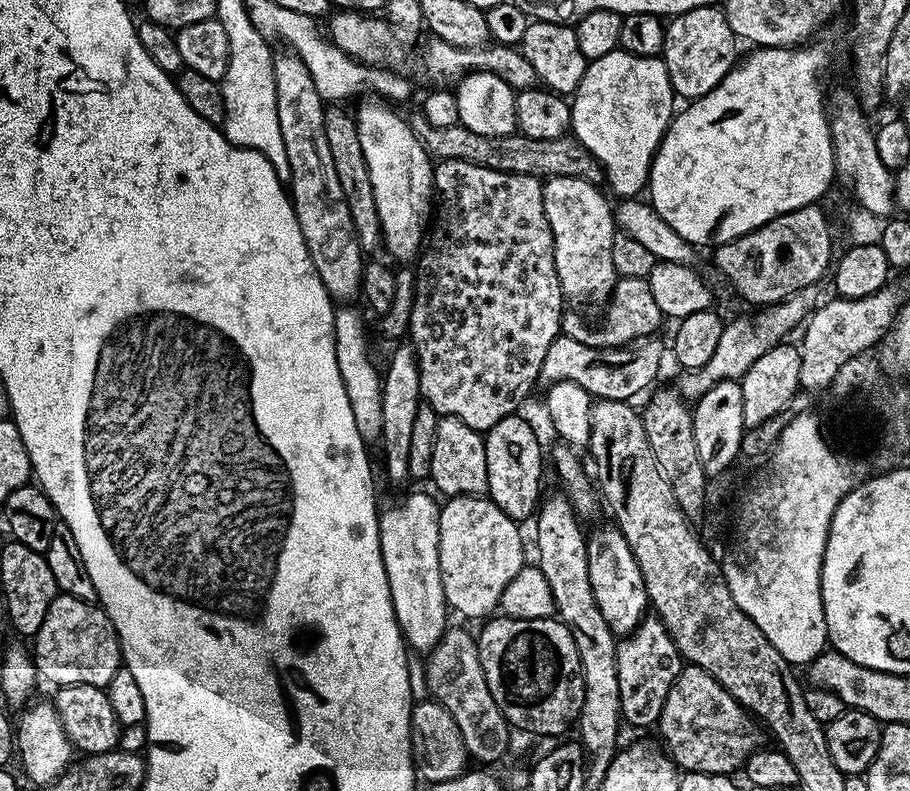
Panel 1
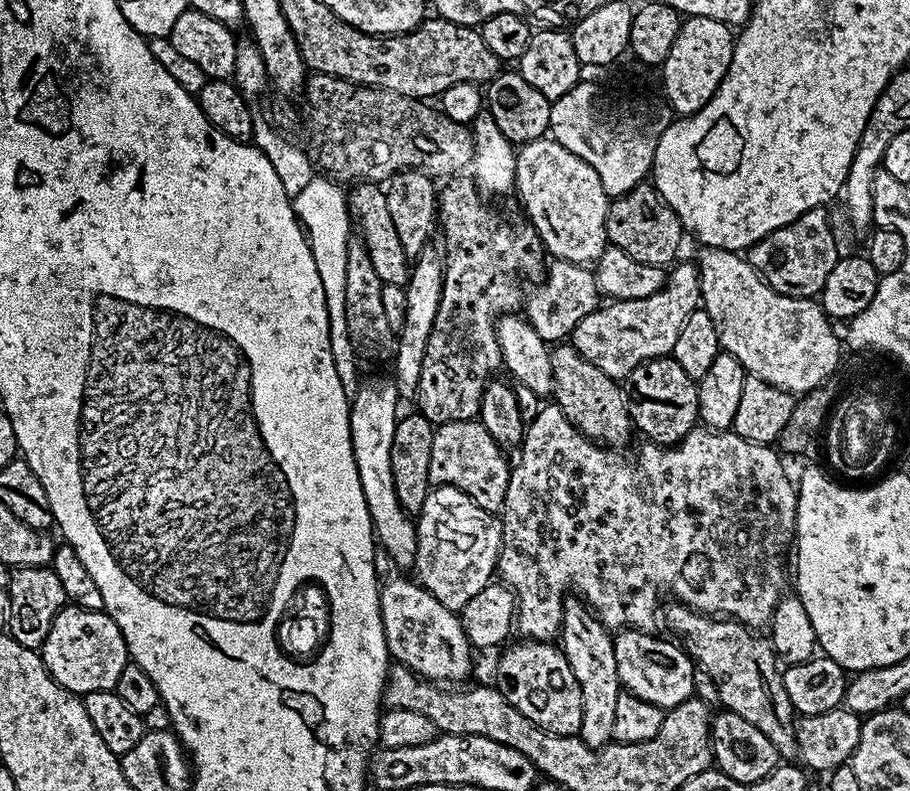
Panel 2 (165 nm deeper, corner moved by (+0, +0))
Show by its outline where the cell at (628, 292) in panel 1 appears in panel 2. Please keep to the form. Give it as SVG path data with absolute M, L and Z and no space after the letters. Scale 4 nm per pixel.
M553 259L547 265L539 284L540 289L533 296L527 297L526 319L534 326L538 338L542 338L545 342L567 341L572 335L574 326L578 326L578 322L586 318L586 314L601 307L602 293L596 284L596 275L591 267L583 264Z

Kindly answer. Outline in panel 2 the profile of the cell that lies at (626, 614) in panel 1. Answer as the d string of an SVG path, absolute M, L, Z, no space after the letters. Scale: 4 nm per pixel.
M648 630L616 632L614 662L618 662L618 678L623 691L637 696L642 702L662 709L670 709L682 702L693 699L698 669L691 656L687 655L679 643L671 644L660 636L652 636Z

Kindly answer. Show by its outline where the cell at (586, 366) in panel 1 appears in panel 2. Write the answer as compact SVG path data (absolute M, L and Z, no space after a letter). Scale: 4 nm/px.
M695 263L679 264L667 273L658 294L650 294L650 298L612 300L586 314L574 326L570 337L572 347L580 351L586 362L594 362L602 374L617 382L623 381L642 362L669 355L674 342L678 342L682 322L702 304L699 267Z

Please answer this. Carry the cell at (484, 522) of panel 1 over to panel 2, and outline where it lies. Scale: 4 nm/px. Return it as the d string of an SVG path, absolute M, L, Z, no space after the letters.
M436 486L429 491L426 502L422 505L416 520L416 563L415 575L424 589L442 606L450 611L459 613L461 608L478 594L478 590L485 588L493 579L496 572L496 560L500 556L501 521L482 506L478 506L462 490Z

